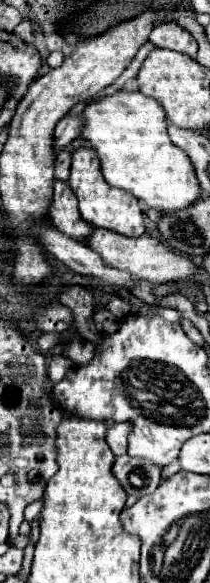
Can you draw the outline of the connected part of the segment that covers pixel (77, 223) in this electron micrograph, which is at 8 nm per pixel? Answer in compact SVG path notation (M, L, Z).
M55 180L53 198L49 202L49 220L67 236L75 240L85 240L91 234L91 226L81 218L77 210L77 198L69 184Z

